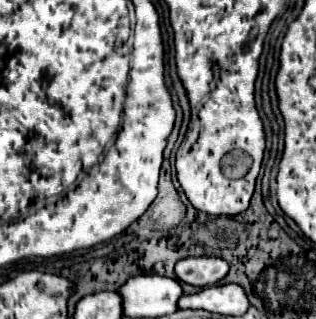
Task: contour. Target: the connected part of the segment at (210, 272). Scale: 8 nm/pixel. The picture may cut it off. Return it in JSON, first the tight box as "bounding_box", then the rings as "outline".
{"bounding_box":[175,257,229,287],"outline":[[[187,257],[175,265],[175,273],[181,283],[211,287],[229,273],[229,265],[221,257]]]}

